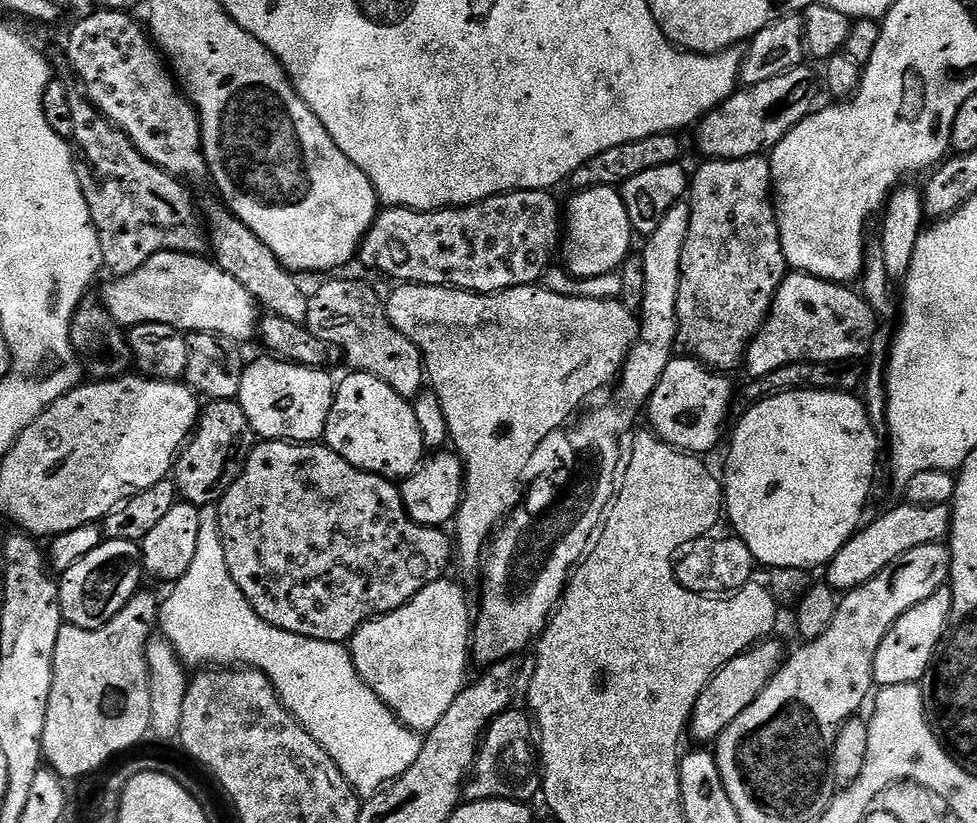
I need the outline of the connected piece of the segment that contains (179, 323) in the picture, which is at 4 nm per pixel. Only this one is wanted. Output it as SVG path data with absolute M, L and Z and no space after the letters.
M169 250L154 254L138 270L128 276L113 279L113 284L104 292L102 303L108 312L121 326L138 324L164 324L167 328L175 328L178 332L191 334L194 332L213 332L216 336L225 336L228 340L245 342L257 335L262 321L262 309L242 286L230 274L223 272L211 259L203 260L200 254Z

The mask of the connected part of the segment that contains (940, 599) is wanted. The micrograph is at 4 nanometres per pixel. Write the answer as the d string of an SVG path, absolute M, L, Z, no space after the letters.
M945 586L939 588L926 602L918 602L906 614L890 626L886 638L882 638L882 646L878 646L878 654L874 654L874 670L872 679L880 688L898 686L899 684L915 684L923 681L924 675L934 663L934 657L944 638L948 626L948 617L952 614L952 589Z

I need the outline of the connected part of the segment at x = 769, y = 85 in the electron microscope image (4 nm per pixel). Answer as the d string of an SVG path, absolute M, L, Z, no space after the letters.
M801 66L743 90L733 92L729 100L699 121L700 133L696 136L696 144L704 158L741 160L767 153L794 125L813 111L816 76L808 66Z

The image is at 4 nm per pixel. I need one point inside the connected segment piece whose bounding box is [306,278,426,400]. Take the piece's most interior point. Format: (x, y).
(348, 315)

